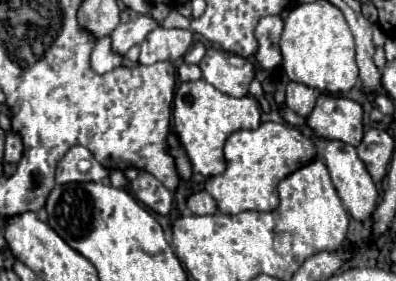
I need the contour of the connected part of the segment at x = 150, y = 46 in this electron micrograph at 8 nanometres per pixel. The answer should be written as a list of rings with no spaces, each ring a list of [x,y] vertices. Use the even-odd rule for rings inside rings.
[[[156,27],[152,33],[148,33],[142,49],[142,63],[154,63],[154,61],[170,61],[174,63],[180,59],[192,45],[192,31],[190,29],[164,29]]]

